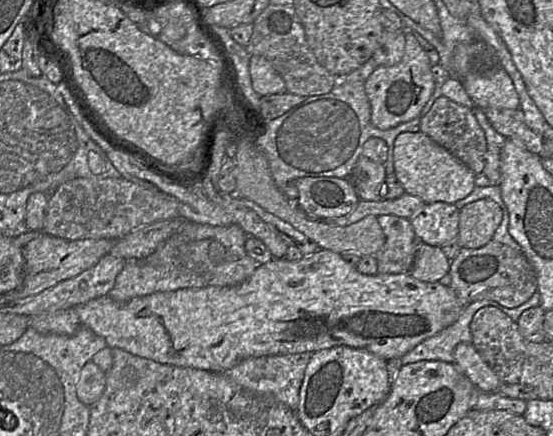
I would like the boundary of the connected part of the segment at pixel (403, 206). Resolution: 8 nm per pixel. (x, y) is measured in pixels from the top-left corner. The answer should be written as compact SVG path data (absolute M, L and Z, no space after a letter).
M404 193L396 199L381 201L360 200L356 207L340 221L331 221L339 226L353 224L362 218L373 215L395 215L403 218L412 218L422 208L424 202L413 195Z

